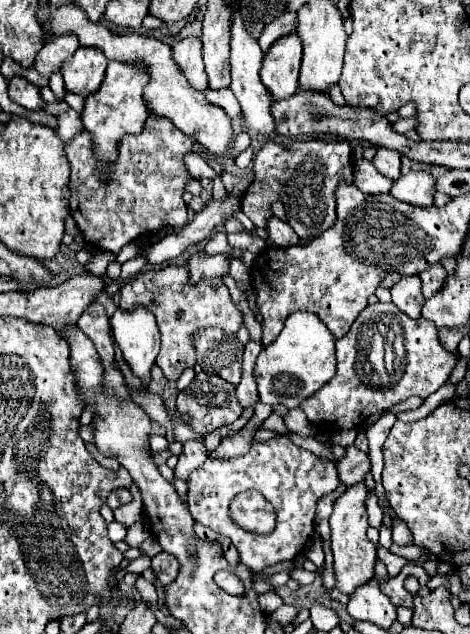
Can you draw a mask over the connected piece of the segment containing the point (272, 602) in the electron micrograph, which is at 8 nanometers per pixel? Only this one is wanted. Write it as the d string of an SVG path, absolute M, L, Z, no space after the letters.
M265 592L265 594L259 594L259 606L265 614L271 614L275 612L279 606L283 604L283 600L277 596L275 598L275 592Z

